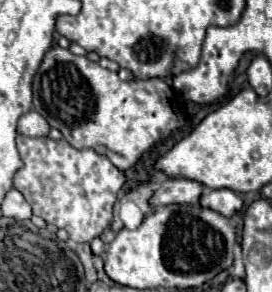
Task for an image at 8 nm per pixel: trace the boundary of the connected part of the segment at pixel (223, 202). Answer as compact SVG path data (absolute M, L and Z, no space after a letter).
M205 188L203 196L201 196L201 206L219 212L225 218L231 218L233 214L237 214L243 208L243 200L237 192L227 190L227 188L221 188L221 190Z

